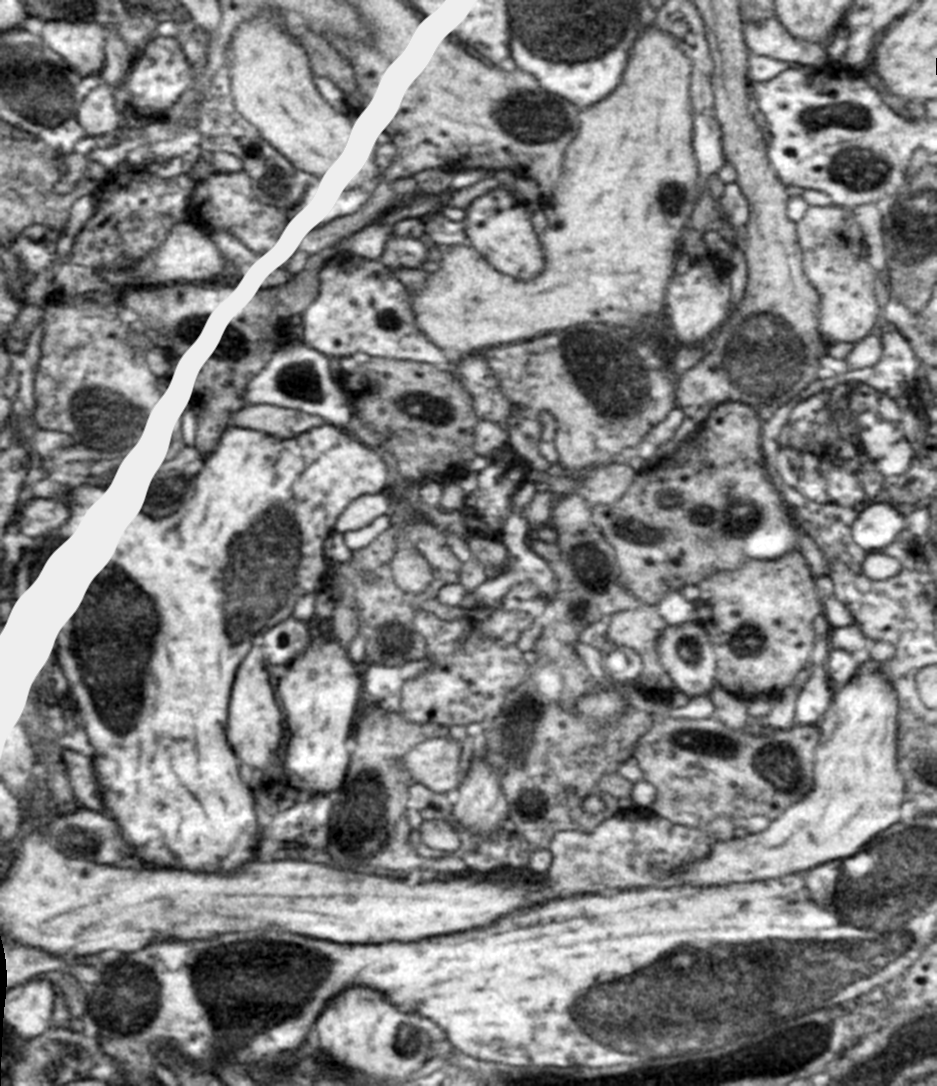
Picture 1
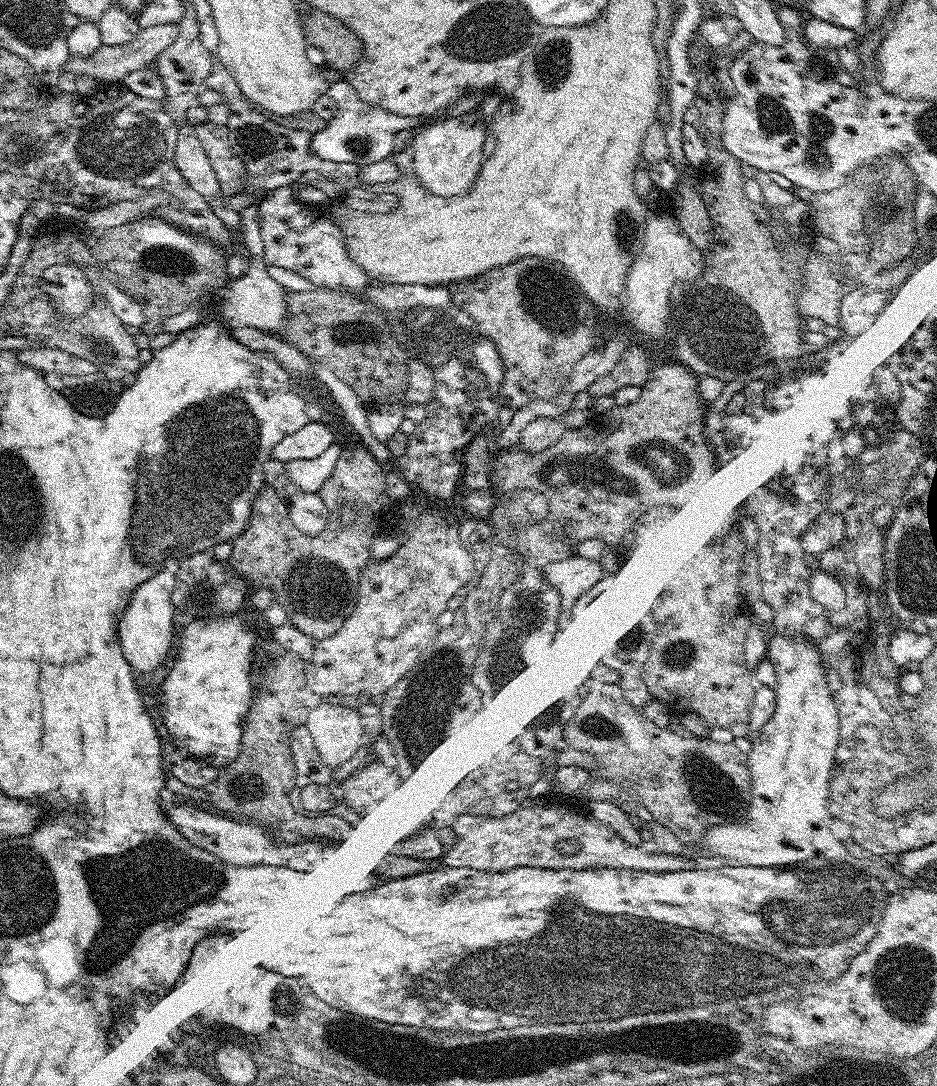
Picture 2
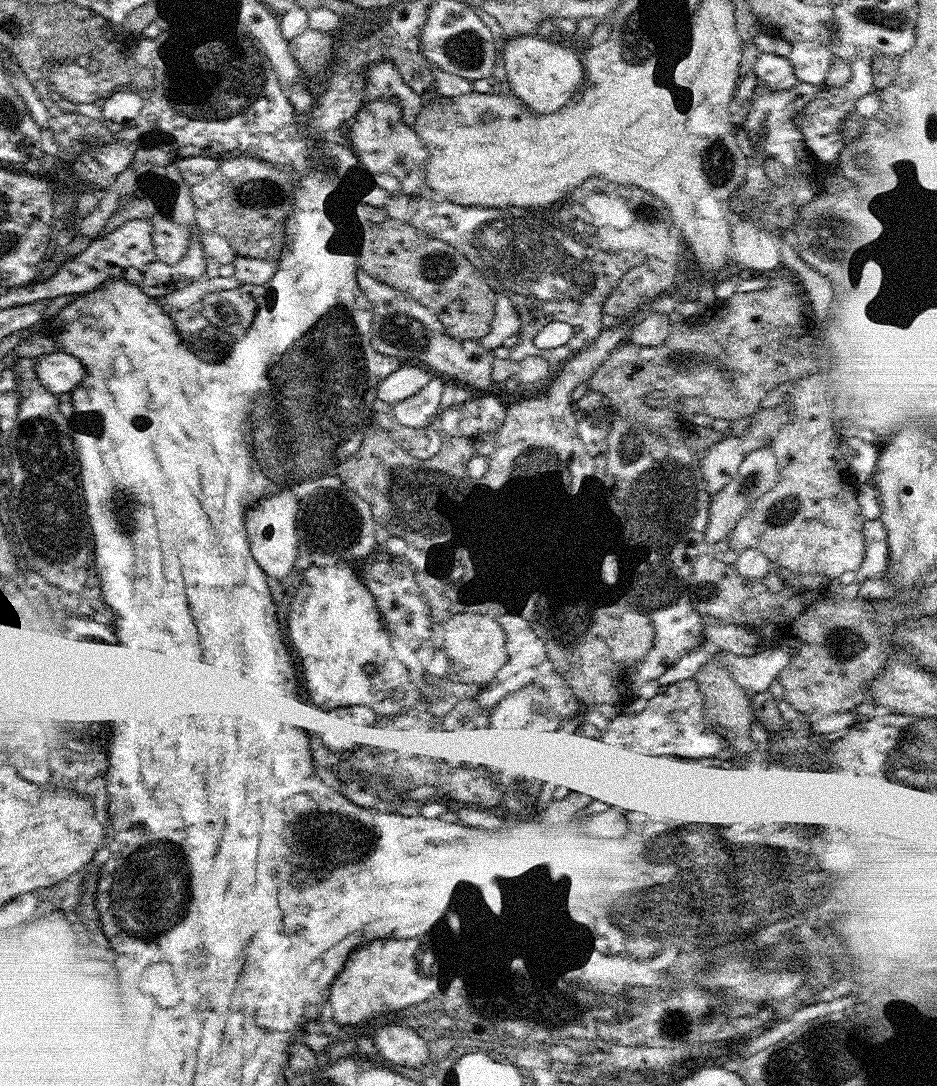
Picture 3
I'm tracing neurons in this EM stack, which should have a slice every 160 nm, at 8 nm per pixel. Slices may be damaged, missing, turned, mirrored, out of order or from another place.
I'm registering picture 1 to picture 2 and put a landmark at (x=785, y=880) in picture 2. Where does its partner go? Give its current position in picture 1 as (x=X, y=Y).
(x=860, y=866)

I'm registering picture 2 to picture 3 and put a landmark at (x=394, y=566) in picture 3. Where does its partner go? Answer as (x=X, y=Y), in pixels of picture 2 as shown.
(x=268, y=650)

